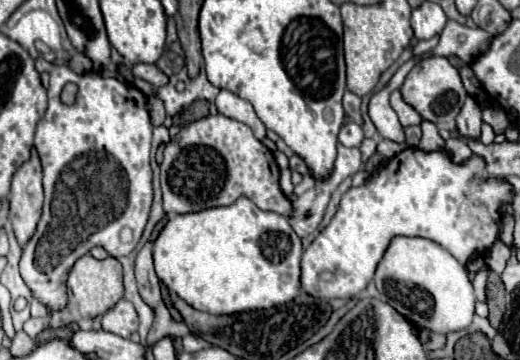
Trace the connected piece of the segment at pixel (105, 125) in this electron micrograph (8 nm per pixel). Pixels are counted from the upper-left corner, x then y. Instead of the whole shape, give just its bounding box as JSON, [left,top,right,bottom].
[20,59,152,309]

